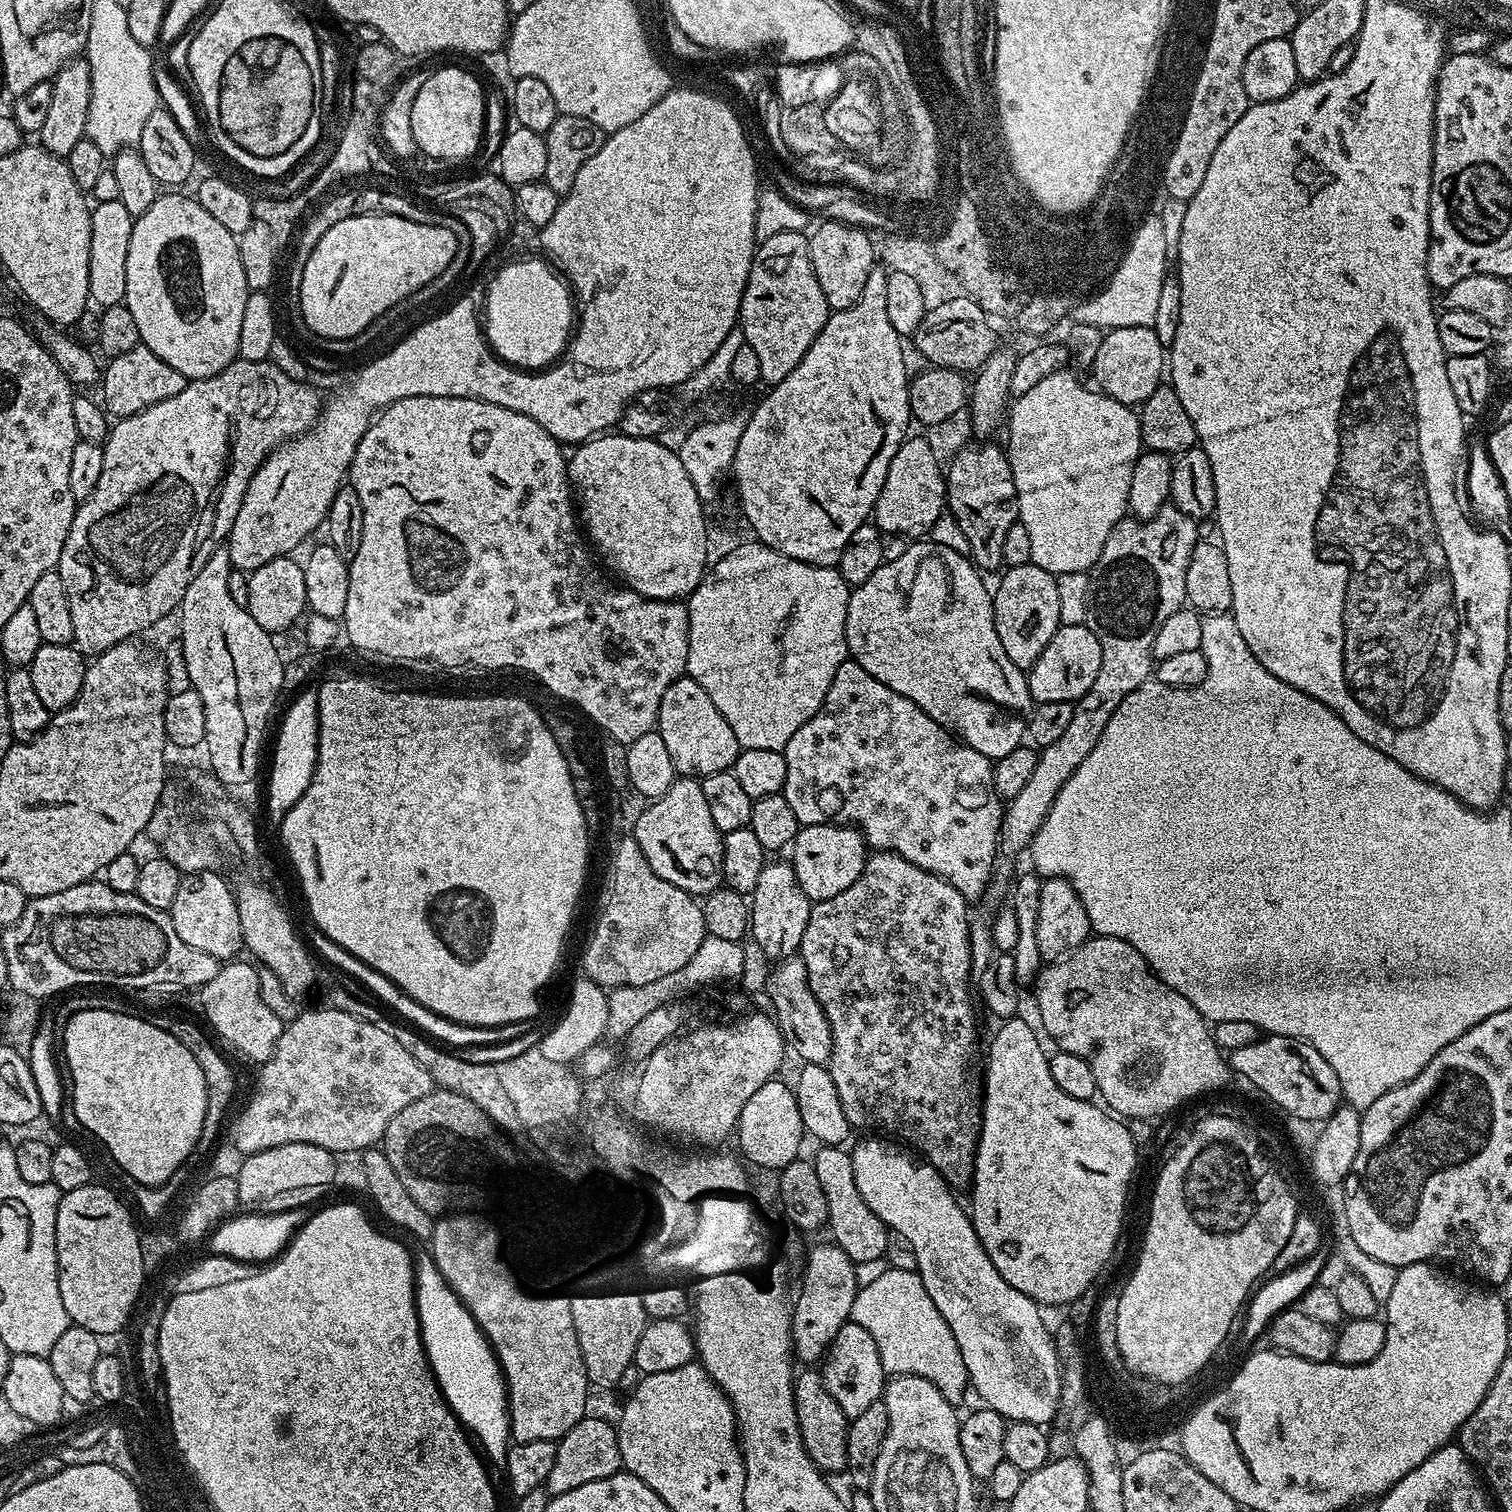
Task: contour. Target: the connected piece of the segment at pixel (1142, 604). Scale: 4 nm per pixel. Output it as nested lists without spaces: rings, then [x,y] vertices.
[[[1169,502],[1163,504],[1149,520],[1138,520],[1135,518],[1117,520],[1114,530],[1110,530],[1110,538],[1106,538],[1106,546],[1102,546],[1102,554],[1098,554],[1098,562],[1090,570],[1090,595],[1088,598],[1088,619],[1086,621],[1088,627],[1091,628],[1102,646],[1102,666],[1098,670],[1098,678],[1094,678],[1094,686],[1090,686],[1090,690],[1086,694],[1082,694],[1080,700],[1073,703],[1074,718],[1070,718],[1070,726],[1062,733],[1062,738],[1057,738],[1055,742],[1050,742],[1050,746],[1039,749],[1038,766],[1034,766],[1034,775],[1031,776],[1030,782],[1026,782],[1025,788],[1015,798],[1007,801],[1004,821],[1000,827],[999,855],[1001,857],[1016,856],[1023,848],[1025,851],[1031,845],[1032,839],[1036,837],[1042,822],[1046,818],[1046,814],[1050,814],[1050,806],[1054,802],[1054,798],[1058,798],[1058,790],[1062,790],[1062,786],[1068,781],[1070,774],[1074,774],[1074,770],[1078,770],[1078,766],[1082,766],[1082,762],[1086,762],[1086,754],[1090,754],[1090,750],[1094,750],[1094,746],[1098,746],[1098,738],[1102,738],[1102,730],[1106,730],[1106,722],[1110,722],[1110,714],[1114,714],[1114,710],[1118,710],[1118,706],[1122,702],[1122,698],[1126,698],[1126,694],[1138,690],[1138,686],[1149,683],[1150,677],[1154,672],[1154,657],[1152,654],[1154,638],[1158,635],[1162,622],[1166,622],[1166,618],[1170,618],[1170,614],[1174,614],[1180,608],[1185,607],[1186,604],[1184,598],[1186,594],[1186,566],[1190,566],[1190,554],[1194,550],[1198,539],[1196,528],[1198,528],[1197,521],[1192,520],[1186,514],[1182,514],[1182,510],[1178,510],[1175,504]]]

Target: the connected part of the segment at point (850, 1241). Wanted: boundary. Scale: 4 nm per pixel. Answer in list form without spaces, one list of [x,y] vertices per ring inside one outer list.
[[[820,1146],[817,1149],[814,1163],[818,1170],[818,1178],[822,1182],[822,1191],[826,1193],[826,1228],[827,1231],[832,1231],[831,1239],[851,1258],[853,1264],[884,1259],[890,1230],[878,1218],[878,1214],[874,1214],[870,1206],[866,1206],[858,1185],[854,1182],[851,1151],[840,1146]]]

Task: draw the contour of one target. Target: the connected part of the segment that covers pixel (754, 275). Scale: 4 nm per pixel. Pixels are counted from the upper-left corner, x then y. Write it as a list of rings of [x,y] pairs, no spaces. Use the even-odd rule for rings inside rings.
[[[783,232],[782,234],[774,234],[774,238],[759,241],[756,257],[752,259],[750,266],[750,278],[746,282],[746,290],[742,294],[738,326],[744,331],[744,343],[748,344],[750,350],[754,350],[755,356],[758,357],[760,379],[765,385],[771,386],[782,382],[782,378],[786,378],[786,374],[790,374],[790,370],[794,370],[794,366],[798,366],[802,362],[806,350],[810,350],[814,338],[818,338],[818,334],[826,326],[829,315],[830,309],[826,302],[826,294],[822,294],[822,286],[818,286],[818,278],[814,278],[814,266],[810,262],[810,250],[808,249],[808,236],[804,232]]]

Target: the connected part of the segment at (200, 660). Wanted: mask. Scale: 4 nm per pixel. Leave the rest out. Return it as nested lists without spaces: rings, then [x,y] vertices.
[[[227,547],[217,548],[214,554],[198,570],[194,582],[186,586],[186,594],[178,609],[180,616],[180,652],[184,655],[184,672],[188,675],[187,683],[202,698],[206,706],[206,734],[203,747],[208,748],[208,760],[212,763],[211,771],[221,785],[248,784],[260,768],[260,747],[264,744],[264,731],[268,728],[268,719],[272,716],[272,707],[276,699],[282,696],[282,674],[285,661],[280,660],[273,633],[262,630],[258,622],[248,613],[247,608],[238,606],[230,598],[230,574],[234,571]]]

